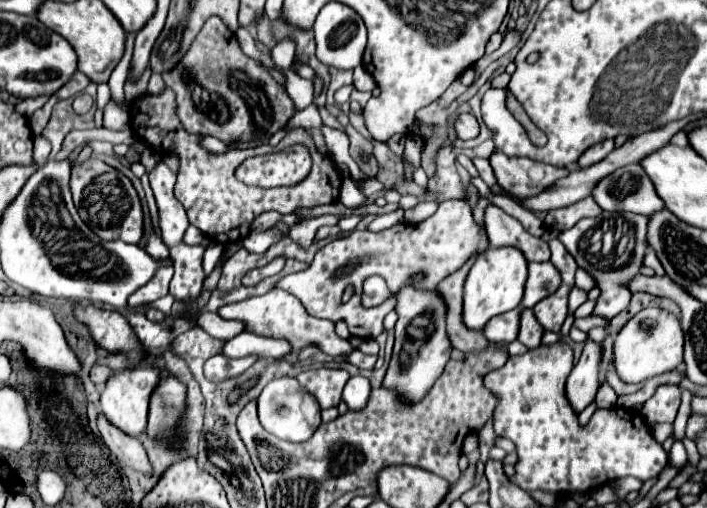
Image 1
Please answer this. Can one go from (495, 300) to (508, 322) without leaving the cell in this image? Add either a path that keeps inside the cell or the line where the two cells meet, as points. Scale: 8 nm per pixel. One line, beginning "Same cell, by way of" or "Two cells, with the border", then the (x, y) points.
Two cells, with the border (483, 332), (483, 329), (493, 317), (502, 315), (507, 311), (512, 311), (520, 306)

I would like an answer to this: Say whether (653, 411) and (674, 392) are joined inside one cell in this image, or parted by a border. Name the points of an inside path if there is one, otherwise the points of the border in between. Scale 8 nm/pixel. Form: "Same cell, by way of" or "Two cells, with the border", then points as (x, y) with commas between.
Same cell, by way of (661, 403)

